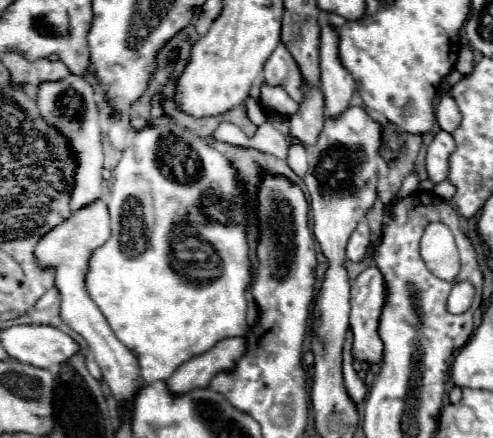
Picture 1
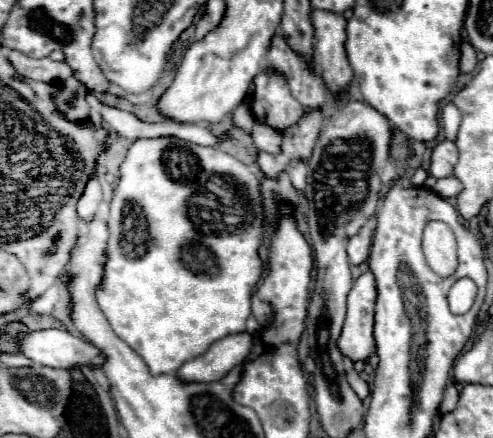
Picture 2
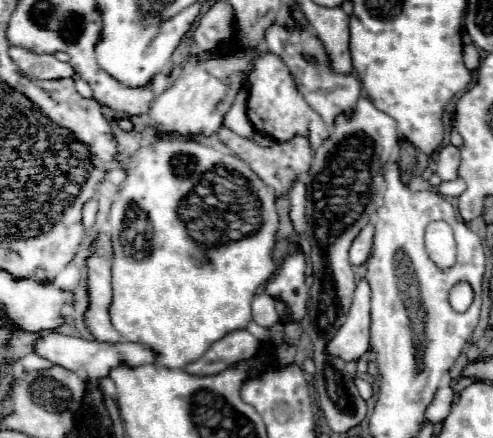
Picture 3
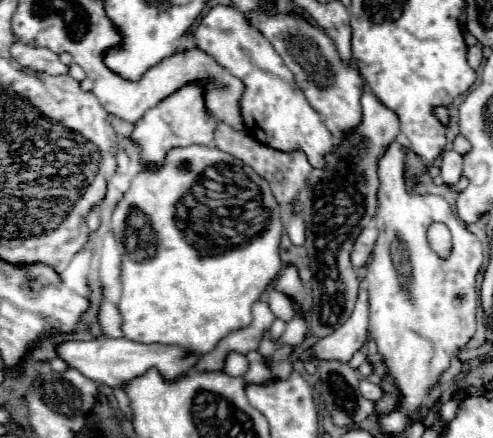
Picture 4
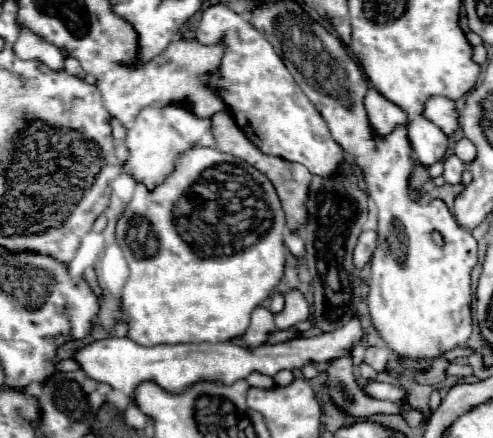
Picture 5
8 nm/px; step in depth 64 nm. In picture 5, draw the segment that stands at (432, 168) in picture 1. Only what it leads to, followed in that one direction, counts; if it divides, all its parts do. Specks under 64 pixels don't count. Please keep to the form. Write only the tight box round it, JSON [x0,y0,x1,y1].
[444,154,464,184]

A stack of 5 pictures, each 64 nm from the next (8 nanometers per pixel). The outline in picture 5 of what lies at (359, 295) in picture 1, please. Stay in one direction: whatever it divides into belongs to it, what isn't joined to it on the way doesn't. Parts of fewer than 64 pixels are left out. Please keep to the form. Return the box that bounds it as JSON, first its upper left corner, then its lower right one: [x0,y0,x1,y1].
[76,318,362,396]

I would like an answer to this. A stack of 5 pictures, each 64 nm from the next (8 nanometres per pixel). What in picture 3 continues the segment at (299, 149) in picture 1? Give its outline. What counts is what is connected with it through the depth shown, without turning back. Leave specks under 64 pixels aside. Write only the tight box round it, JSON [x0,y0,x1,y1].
[288,182,306,236]

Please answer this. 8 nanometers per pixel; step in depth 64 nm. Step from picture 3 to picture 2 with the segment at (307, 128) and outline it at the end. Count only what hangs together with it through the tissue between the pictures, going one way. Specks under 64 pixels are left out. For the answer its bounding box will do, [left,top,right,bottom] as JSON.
[250,68,306,134]

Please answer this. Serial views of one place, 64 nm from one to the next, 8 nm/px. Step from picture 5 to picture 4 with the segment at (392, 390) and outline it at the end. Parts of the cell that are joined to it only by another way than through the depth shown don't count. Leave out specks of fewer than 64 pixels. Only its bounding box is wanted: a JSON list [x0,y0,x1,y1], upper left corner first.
[360,380,382,402]

